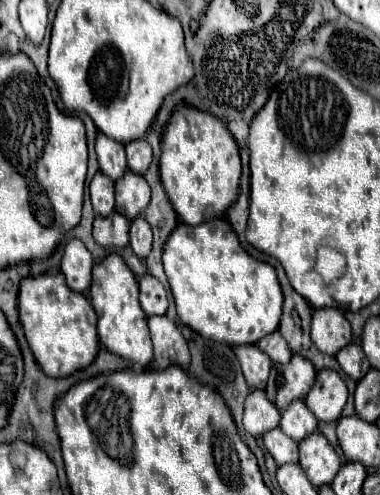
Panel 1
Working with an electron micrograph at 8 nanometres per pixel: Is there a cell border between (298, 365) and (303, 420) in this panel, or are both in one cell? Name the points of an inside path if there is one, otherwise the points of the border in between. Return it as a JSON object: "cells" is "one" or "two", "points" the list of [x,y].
{"cells":"two","points":[[280,411],[285,410],[285,408],[287,408],[287,406],[289,406],[289,404],[291,404],[291,402],[294,402],[296,399],[304,399]]}

